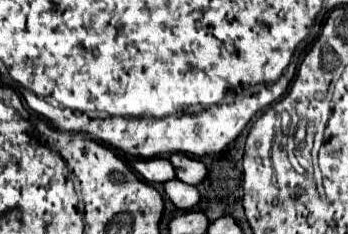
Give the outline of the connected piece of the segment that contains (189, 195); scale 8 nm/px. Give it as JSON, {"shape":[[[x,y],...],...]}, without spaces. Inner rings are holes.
{"shape":[[[181,180],[167,182],[165,184],[165,194],[181,210],[191,210],[201,200],[199,190],[195,186],[191,186],[191,184],[183,184]]]}

